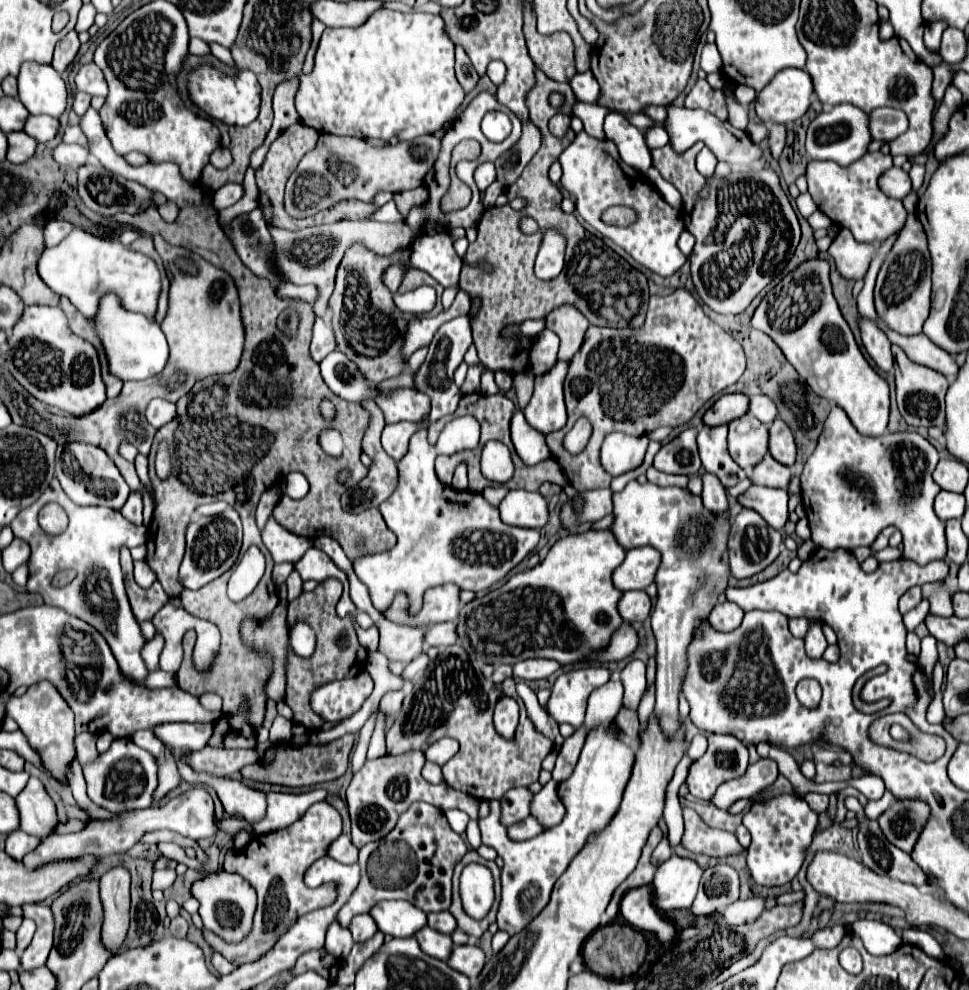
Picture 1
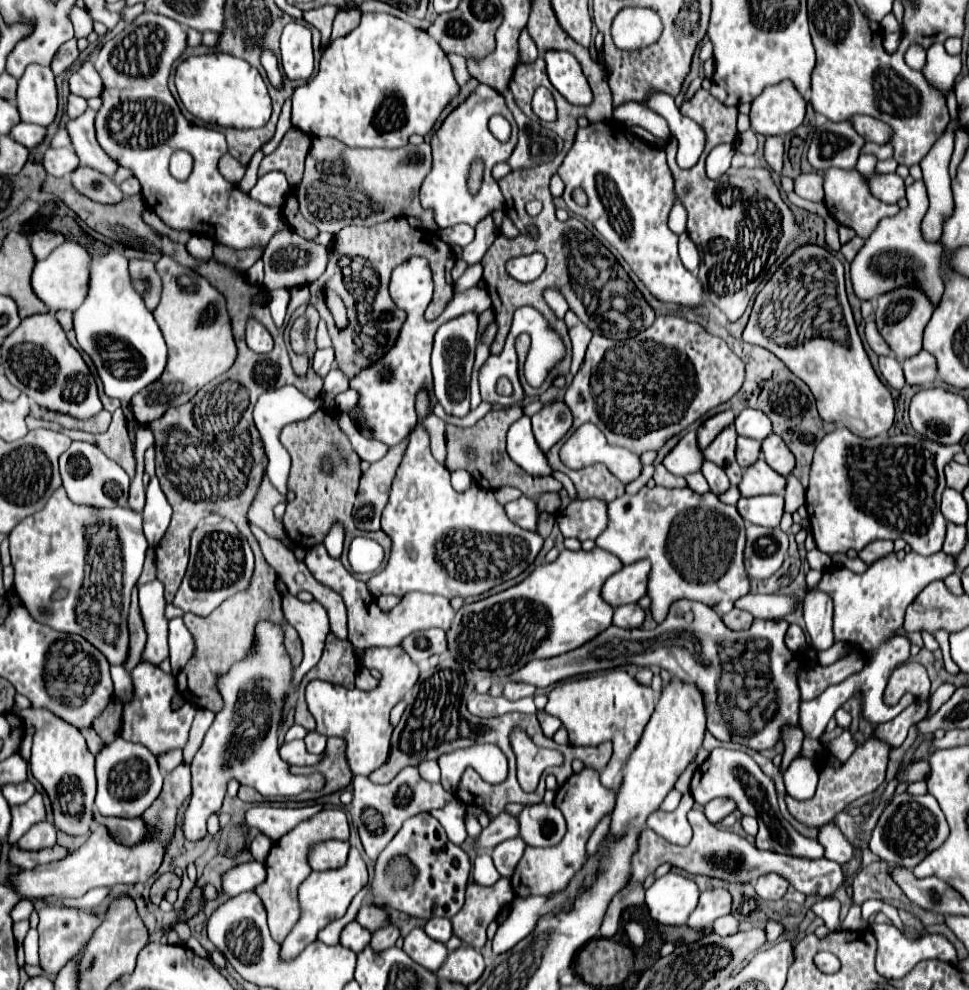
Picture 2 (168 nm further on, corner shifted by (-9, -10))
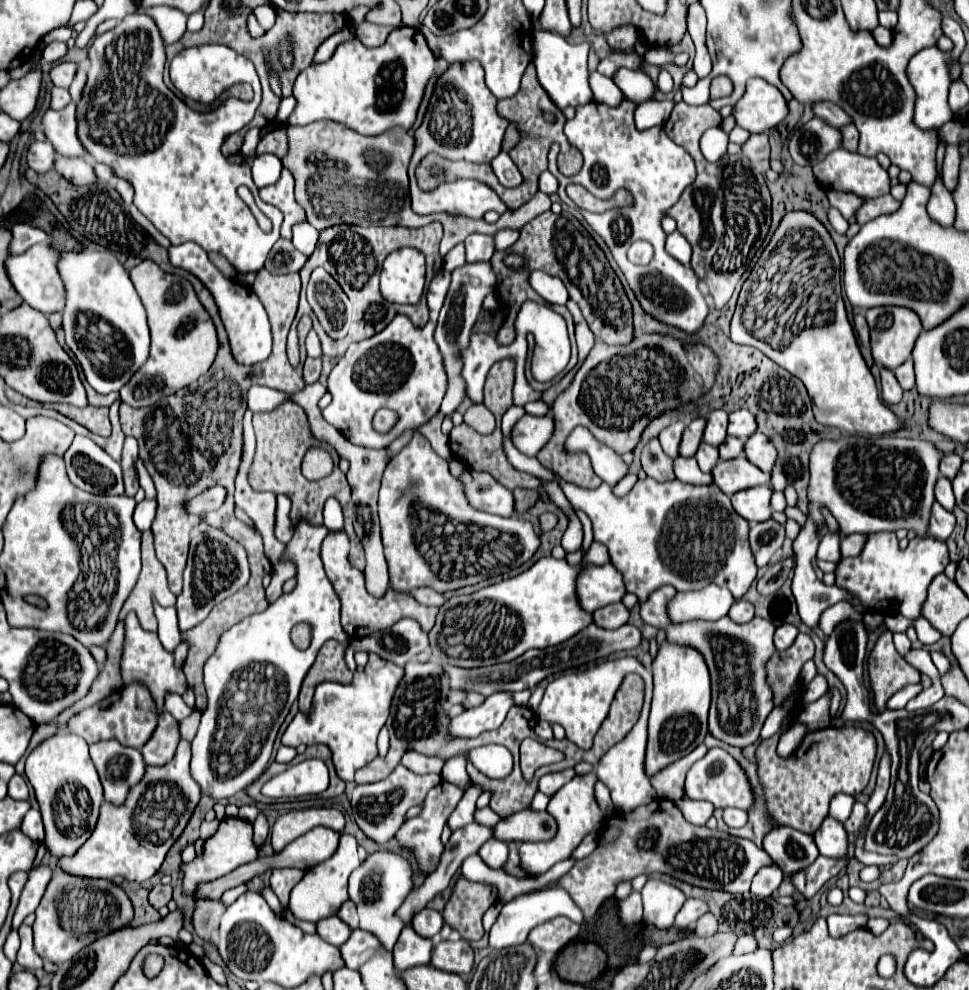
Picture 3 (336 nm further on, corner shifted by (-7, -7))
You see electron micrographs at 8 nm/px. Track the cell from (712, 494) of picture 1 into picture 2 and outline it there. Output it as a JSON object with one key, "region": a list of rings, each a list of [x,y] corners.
{"region":[[[703,460],[701,472],[703,472],[703,476],[707,478],[713,494],[721,494],[721,492],[725,492],[725,490],[729,488],[729,478],[727,478],[727,474],[725,474],[725,472],[721,470],[721,466],[717,466],[715,462]]]}

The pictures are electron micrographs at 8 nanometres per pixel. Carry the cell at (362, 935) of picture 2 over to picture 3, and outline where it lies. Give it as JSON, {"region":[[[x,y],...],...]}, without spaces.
{"region":[[[327,917],[317,923],[317,933],[331,945],[341,947],[351,937],[351,927],[339,917]]]}

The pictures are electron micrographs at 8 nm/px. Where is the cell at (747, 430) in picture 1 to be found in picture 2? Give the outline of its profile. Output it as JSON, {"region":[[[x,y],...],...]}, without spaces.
{"region":[[[739,436],[739,438],[737,438],[735,456],[737,456],[737,462],[739,462],[741,468],[751,466],[751,464],[761,456],[761,442],[757,442],[757,440],[753,440],[753,438]]]}

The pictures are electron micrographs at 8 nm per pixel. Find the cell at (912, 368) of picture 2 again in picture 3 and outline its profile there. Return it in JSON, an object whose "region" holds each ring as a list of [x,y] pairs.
{"region":[[[907,359],[903,365],[895,369],[895,377],[899,379],[899,385],[907,391],[915,387],[915,373],[913,373],[913,359]]]}

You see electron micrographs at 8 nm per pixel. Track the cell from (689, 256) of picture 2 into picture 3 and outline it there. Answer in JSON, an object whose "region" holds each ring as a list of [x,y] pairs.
{"region":[[[673,231],[667,235],[667,251],[683,265],[689,265],[691,261],[691,245],[685,241],[685,237],[679,231]]]}

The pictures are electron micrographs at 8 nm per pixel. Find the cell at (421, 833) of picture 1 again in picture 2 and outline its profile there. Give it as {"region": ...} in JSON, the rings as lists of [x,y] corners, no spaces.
{"region":[[[421,812],[409,818],[379,854],[371,900],[375,904],[389,904],[391,908],[425,920],[433,916],[453,918],[463,906],[469,872],[469,856],[449,842],[443,826],[429,812]]]}

